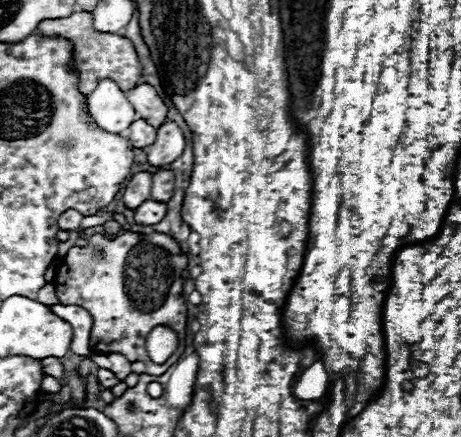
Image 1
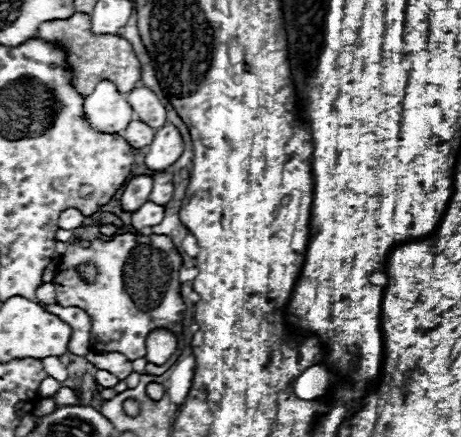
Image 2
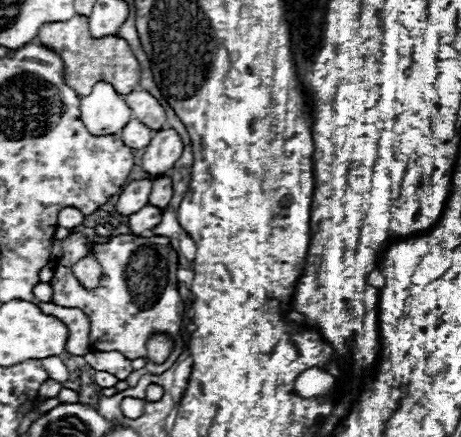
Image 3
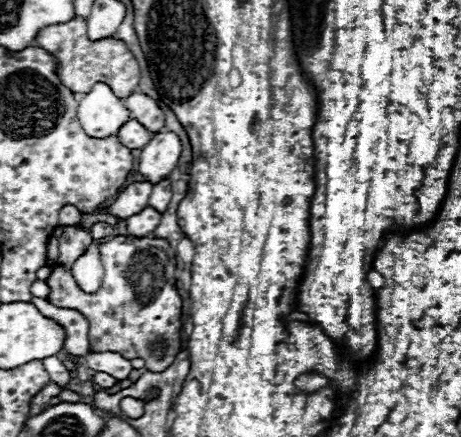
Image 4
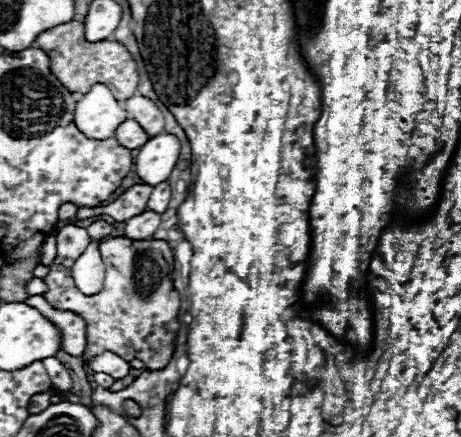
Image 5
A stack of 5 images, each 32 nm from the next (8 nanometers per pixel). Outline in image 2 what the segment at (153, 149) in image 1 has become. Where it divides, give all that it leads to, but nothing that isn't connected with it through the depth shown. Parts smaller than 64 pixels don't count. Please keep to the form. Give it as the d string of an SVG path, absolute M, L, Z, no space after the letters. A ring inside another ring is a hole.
M164 124L160 130L156 130L154 142L146 148L146 166L154 172L168 170L184 150L184 140L180 130L174 124Z

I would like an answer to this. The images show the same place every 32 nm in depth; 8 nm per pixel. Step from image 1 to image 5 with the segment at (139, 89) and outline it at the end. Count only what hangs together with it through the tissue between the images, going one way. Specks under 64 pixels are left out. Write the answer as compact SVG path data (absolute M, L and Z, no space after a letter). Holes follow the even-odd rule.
M134 94L128 100L124 100L124 106L126 106L130 118L134 118L140 126L146 126L146 132L150 136L160 134L164 130L164 116L150 98L146 98L142 94Z

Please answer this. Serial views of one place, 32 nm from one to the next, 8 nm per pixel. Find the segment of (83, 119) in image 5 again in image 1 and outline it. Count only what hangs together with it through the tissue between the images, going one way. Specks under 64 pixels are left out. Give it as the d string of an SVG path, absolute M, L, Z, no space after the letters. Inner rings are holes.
M104 78L88 96L88 106L98 126L112 134L124 132L136 120L136 112L128 102L126 92L122 92L120 86L110 78Z

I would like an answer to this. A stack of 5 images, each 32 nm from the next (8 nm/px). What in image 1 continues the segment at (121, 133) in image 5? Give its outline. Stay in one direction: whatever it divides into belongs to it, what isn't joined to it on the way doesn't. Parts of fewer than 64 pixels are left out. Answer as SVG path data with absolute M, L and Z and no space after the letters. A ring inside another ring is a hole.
M134 120L130 124L130 140L132 140L132 146L134 148L146 148L146 146L154 144L156 132L158 132L158 128L150 126L146 120Z

